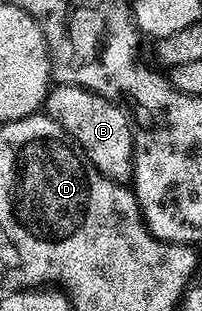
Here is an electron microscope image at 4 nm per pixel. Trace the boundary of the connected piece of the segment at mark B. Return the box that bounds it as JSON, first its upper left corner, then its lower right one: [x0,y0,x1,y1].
[47,85,133,181]

